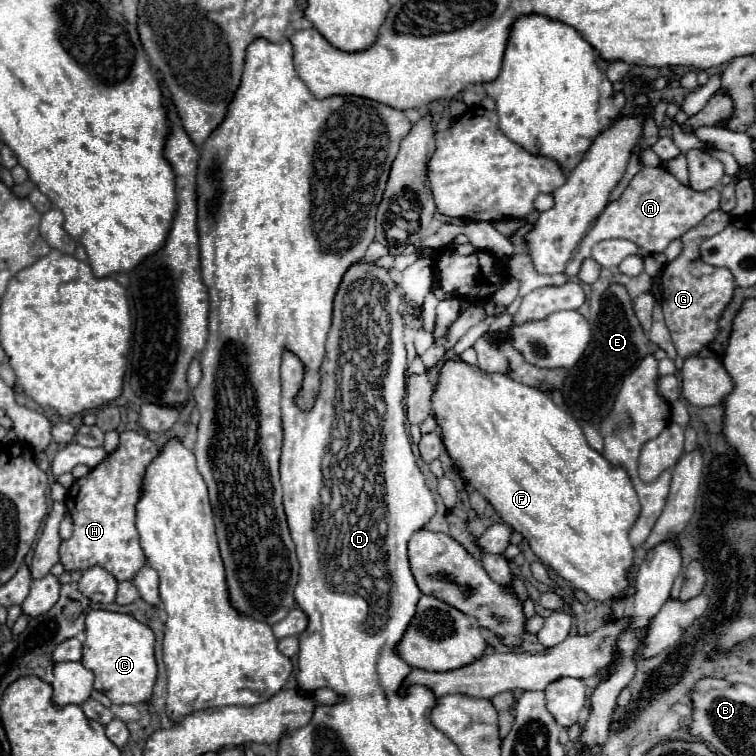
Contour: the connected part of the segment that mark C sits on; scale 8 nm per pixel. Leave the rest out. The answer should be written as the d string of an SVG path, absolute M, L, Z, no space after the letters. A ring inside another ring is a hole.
M89 611L85 619L85 643L81 663L95 673L95 689L105 693L115 705L145 703L151 697L157 677L157 663L153 655L155 635L139 623L133 615L113 611Z

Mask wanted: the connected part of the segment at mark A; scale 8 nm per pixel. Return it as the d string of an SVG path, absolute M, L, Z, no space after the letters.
M641 167L641 171L631 179L623 195L617 201L611 201L605 207L605 211L597 217L595 225L583 237L579 251L575 253L571 263L567 263L563 273L567 277L575 277L581 261L591 255L591 247L603 239L629 239L637 243L645 253L661 253L673 239L681 237L685 231L701 223L717 207L719 189L699 193L683 185L665 167Z

